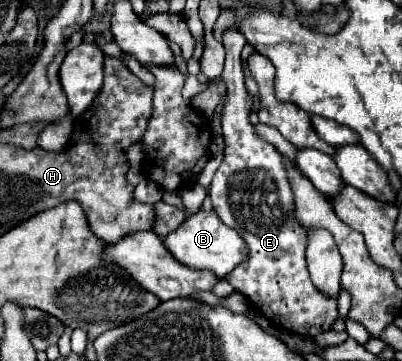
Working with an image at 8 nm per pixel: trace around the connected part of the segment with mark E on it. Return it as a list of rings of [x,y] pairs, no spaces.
[[[231,27],[223,33],[223,45],[227,51],[225,69],[221,75],[227,85],[227,105],[221,117],[225,159],[213,177],[209,195],[219,219],[233,227],[249,247],[249,259],[233,269],[225,279],[275,327],[311,339],[313,335],[329,331],[339,317],[337,299],[321,295],[309,279],[305,263],[307,233],[295,219],[293,193],[283,157],[271,143],[263,141],[255,133],[255,127],[249,121],[253,99],[247,93],[241,67],[245,37]]]

